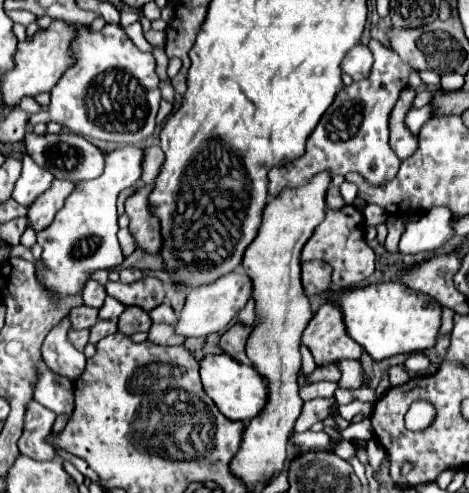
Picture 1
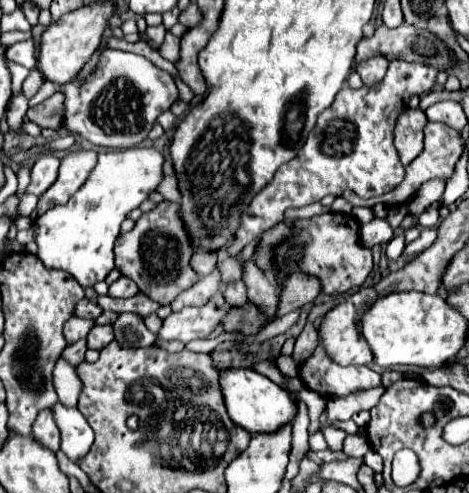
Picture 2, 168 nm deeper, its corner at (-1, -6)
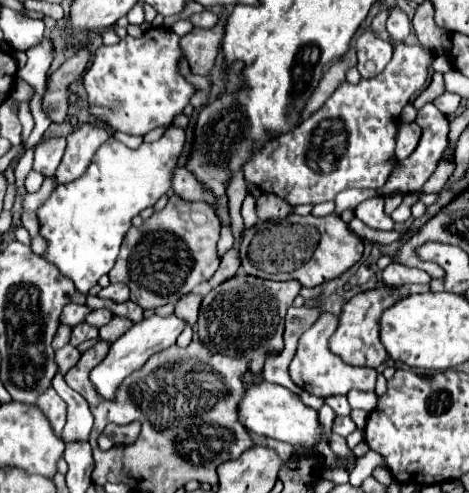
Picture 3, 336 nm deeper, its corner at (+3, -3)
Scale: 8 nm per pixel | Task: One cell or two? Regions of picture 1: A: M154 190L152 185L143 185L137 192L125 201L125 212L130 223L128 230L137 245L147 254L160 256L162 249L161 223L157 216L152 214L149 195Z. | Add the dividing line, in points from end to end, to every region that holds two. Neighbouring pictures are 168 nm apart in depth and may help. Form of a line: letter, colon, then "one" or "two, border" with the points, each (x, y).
A: one

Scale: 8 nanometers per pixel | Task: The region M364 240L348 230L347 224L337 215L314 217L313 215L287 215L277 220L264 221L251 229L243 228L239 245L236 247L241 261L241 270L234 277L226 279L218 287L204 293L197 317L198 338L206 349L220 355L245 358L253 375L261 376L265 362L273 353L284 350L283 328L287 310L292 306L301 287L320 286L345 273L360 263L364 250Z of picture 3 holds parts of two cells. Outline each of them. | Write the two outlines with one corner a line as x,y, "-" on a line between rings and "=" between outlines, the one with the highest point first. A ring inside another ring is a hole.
287,215
277,220
264,221
251,229
243,228
236,247
241,261
241,272
253,277
274,281
295,281
301,287
320,286
345,273
360,263
364,240
348,230
337,215
=
239,271
204,293
197,317
198,338
206,349
220,355
245,358
253,375
261,376
265,362
284,350
283,328
287,310
300,293
300,283
253,277

